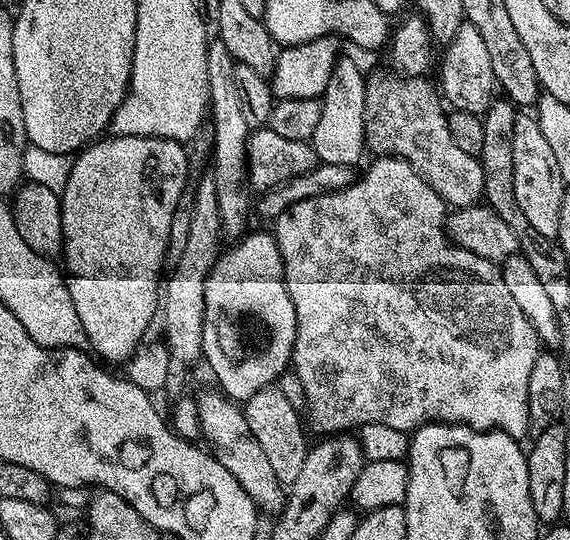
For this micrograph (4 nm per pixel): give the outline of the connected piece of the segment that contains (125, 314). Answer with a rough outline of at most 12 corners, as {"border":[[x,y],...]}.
{"border":[[112,136],[61,193],[69,298],[100,361],[161,308],[189,152]]}

